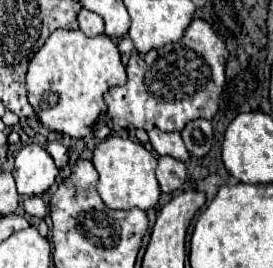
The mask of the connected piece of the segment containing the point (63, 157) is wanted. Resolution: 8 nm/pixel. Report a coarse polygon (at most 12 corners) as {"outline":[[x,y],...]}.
{"outline":[[50,142],[46,150],[58,168],[68,164],[68,148]]}

